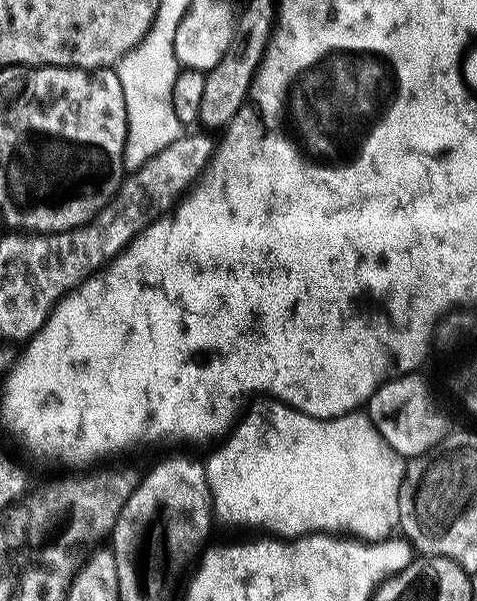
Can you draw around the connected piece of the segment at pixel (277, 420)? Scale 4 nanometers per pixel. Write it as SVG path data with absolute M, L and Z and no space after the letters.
M262 398L249 412L242 414L236 420L235 426L224 436L221 448L210 459L204 460L207 473L207 485L213 494L213 514L218 520L225 523L234 523L237 527L262 527L262 532L273 537L283 539L295 539L299 535L311 535L314 533L344 533L346 536L362 541L385 541L392 531L398 530L399 521L399 485L405 476L406 460L375 429L375 425L369 420L368 414L354 413L340 415L334 419L316 419L302 411L296 411L285 403L279 403L275 399Z

